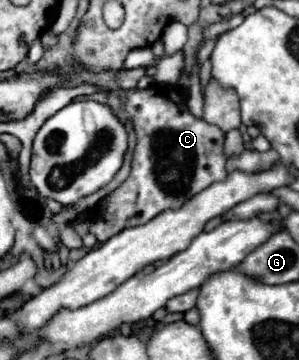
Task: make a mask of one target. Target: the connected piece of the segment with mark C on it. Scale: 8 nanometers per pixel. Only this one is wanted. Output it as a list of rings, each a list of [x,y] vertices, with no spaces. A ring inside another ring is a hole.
[[[156,83],[142,91],[108,91],[108,105],[122,121],[132,119],[138,143],[128,179],[108,197],[106,207],[110,215],[104,207],[92,219],[90,233],[96,233],[96,239],[100,243],[108,241],[130,225],[144,225],[158,213],[184,205],[198,191],[226,179],[226,157],[222,155],[224,133],[218,127],[208,125],[206,121],[196,119],[188,113],[186,93],[182,89]],[[120,95],[126,95],[124,105],[120,103]]]

